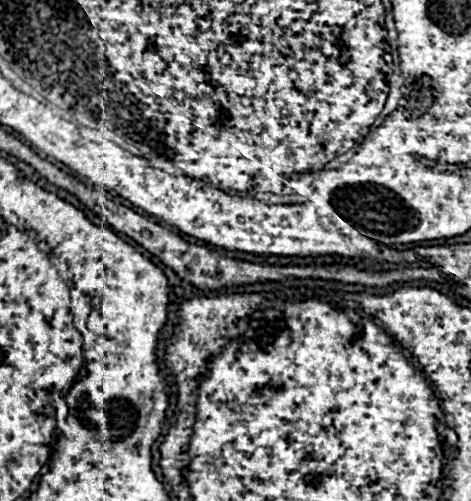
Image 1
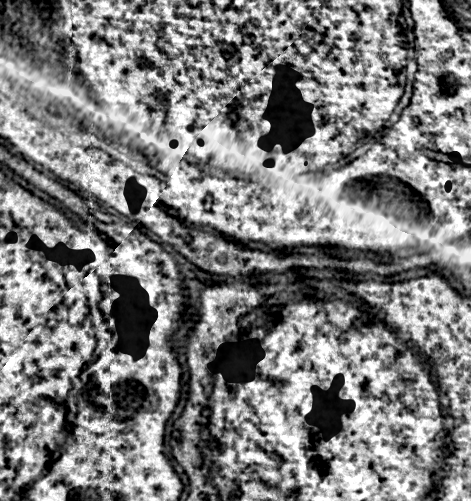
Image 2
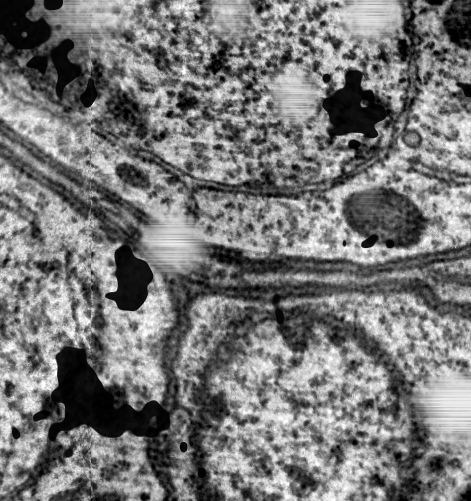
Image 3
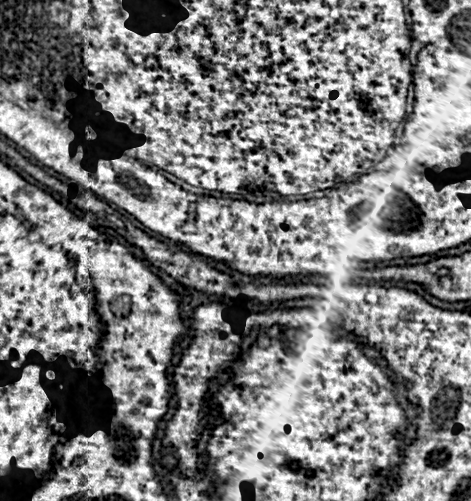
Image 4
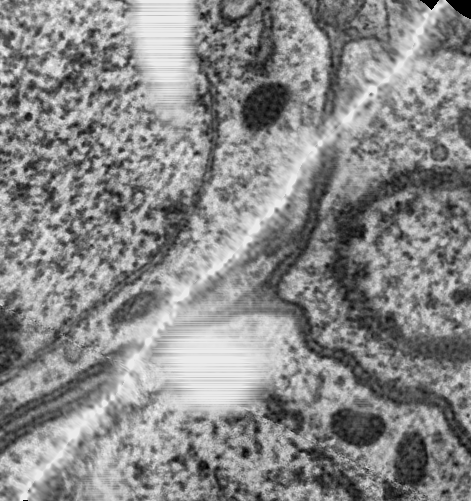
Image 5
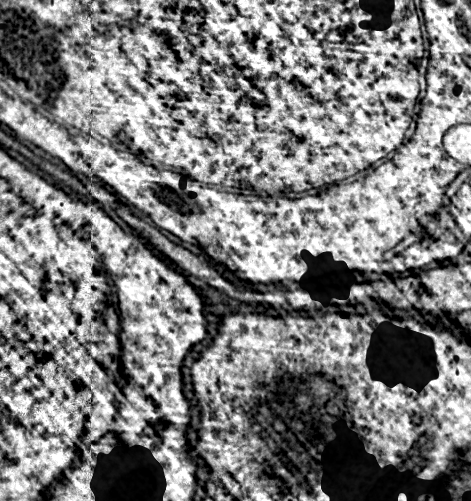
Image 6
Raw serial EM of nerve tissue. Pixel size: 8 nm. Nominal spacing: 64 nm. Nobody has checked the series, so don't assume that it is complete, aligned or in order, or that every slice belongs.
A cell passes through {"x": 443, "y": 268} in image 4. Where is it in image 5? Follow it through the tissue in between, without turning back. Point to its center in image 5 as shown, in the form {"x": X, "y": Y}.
{"x": 365, "y": 67}

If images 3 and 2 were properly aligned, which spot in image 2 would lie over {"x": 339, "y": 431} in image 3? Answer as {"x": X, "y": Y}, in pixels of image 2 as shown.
{"x": 358, "y": 424}

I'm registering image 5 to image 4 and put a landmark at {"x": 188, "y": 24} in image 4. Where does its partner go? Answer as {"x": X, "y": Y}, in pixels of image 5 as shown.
{"x": 2, "y": 194}

